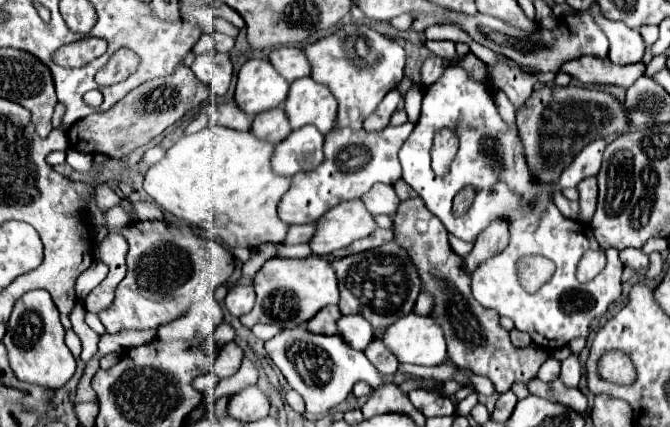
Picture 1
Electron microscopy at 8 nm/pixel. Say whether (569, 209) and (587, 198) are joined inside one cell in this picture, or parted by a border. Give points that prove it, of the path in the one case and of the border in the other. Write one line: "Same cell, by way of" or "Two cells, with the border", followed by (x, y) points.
Two cells, with the border (578, 201), (580, 206), (580, 214), (578, 217), (578, 221)

